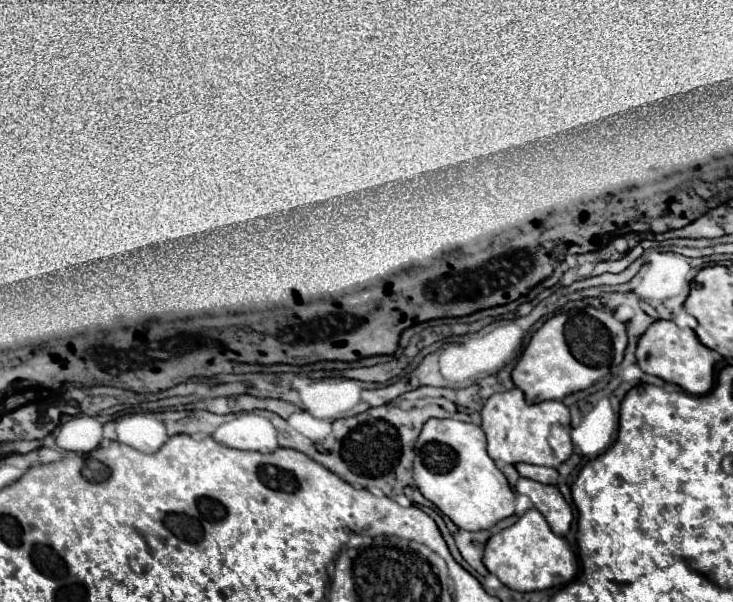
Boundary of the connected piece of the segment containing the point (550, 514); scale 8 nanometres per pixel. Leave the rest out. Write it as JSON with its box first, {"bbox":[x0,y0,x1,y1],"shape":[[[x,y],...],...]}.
{"bbox":[515,478,573,536],"shape":[[[519,478],[515,490],[519,494],[525,494],[531,498],[533,506],[543,514],[543,518],[547,520],[547,524],[551,526],[551,530],[555,534],[563,536],[569,532],[573,512],[571,512],[569,504],[565,502],[565,498],[561,496],[561,492],[557,490],[557,486],[533,482],[529,478]]]}

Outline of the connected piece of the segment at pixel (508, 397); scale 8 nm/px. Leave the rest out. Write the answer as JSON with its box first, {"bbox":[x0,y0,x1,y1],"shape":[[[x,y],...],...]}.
{"bbox":[481,388,573,469],"shape":[[[519,388],[497,392],[485,402],[485,406],[481,410],[481,428],[487,434],[487,452],[499,469],[508,464],[519,464],[519,462],[557,468],[559,464],[563,464],[573,454],[569,408],[561,400],[547,400],[547,402],[541,402],[541,404],[527,406],[525,394]]]}

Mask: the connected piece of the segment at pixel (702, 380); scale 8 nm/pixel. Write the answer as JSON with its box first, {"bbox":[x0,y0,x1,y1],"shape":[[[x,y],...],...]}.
{"bbox":[637,320,713,394],"shape":[[[657,320],[641,336],[637,346],[637,366],[651,376],[663,378],[681,386],[689,394],[707,394],[713,386],[713,356],[707,346],[703,346],[691,328],[679,328],[671,320]]]}

